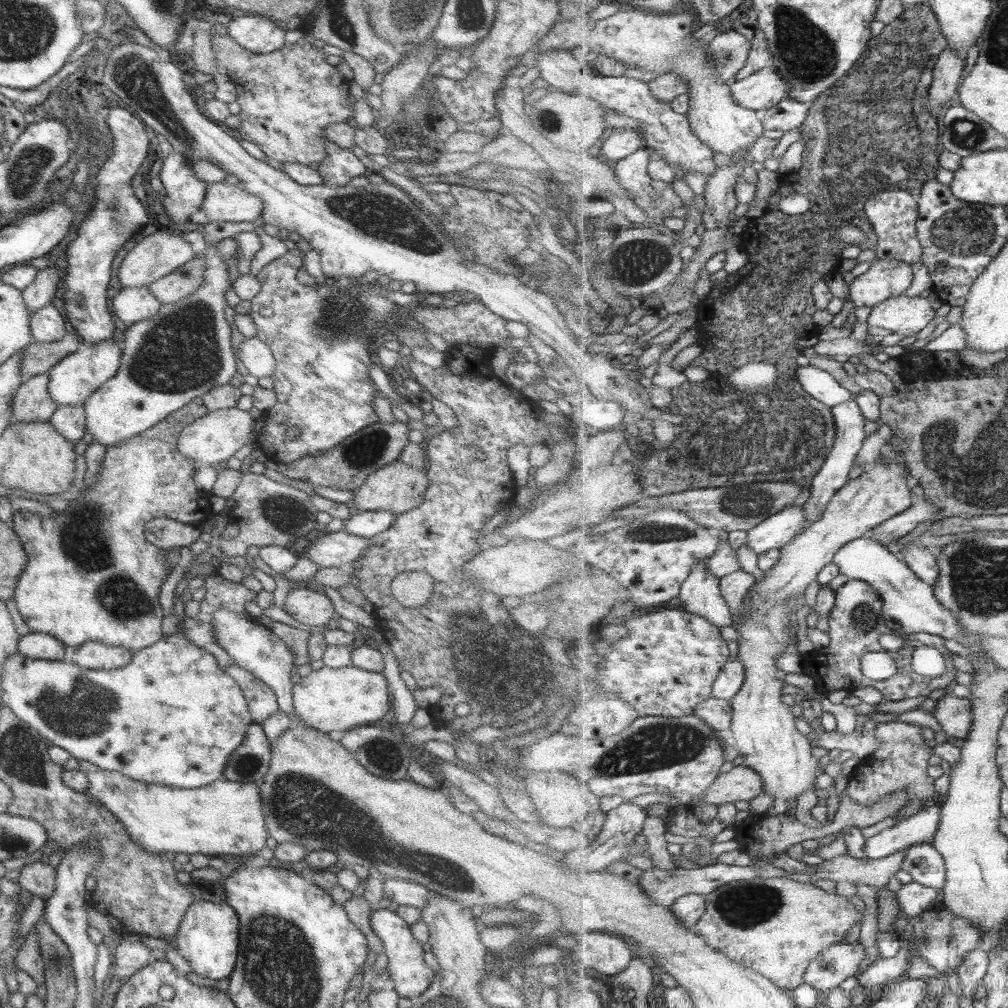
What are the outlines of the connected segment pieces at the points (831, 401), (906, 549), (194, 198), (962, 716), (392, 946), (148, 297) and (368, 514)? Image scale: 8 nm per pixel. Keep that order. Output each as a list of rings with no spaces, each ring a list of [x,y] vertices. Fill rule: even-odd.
[[[807,365],[799,368],[799,380],[813,398],[833,408],[851,401],[855,396],[831,374],[822,368]]]
[[[912,542],[902,547],[902,554],[903,560],[916,572],[916,575],[934,586],[940,573],[937,553]]]
[[[171,151],[160,168],[159,180],[165,200],[163,208],[173,222],[183,222],[197,212],[206,193],[206,182],[193,174],[188,163],[191,162],[183,155]]]
[[[943,695],[937,700],[933,716],[942,731],[953,741],[963,742],[969,738],[972,727],[972,704],[970,699],[955,695]]]
[[[389,908],[372,911],[368,921],[373,934],[382,942],[383,954],[388,960],[386,972],[388,979],[393,981],[394,991],[401,998],[418,997],[429,986],[434,975],[423,963],[424,946],[412,937],[410,925]]]
[[[147,286],[120,290],[111,300],[111,312],[127,327],[156,315],[160,306]]]
[[[361,511],[343,520],[342,529],[349,534],[367,539],[387,530],[395,519],[396,515],[389,511]]]

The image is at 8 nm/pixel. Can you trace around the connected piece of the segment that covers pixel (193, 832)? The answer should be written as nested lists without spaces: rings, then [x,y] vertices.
[[[79,760],[78,764],[77,770],[83,772],[87,778],[88,788],[85,790],[87,798],[99,802],[99,806],[103,806],[115,820],[119,821],[126,835],[140,846],[140,849],[152,853],[204,854],[209,858],[211,856],[247,857],[265,847],[268,834],[259,800],[259,784],[255,782],[227,782],[220,778],[203,787],[184,789],[137,782],[123,774],[101,770],[83,760]]]

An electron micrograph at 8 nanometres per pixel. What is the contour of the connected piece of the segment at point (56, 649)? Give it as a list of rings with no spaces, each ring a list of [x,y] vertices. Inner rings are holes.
[[[29,632],[19,637],[16,651],[29,658],[61,661],[64,646],[52,636]]]

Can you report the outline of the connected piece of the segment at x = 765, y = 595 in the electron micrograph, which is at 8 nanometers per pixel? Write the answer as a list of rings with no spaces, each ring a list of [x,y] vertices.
[[[903,455],[900,456],[900,460],[890,460],[890,462],[879,460],[873,466],[866,467],[859,477],[850,480],[835,493],[826,511],[817,522],[809,525],[792,543],[781,550],[780,561],[770,571],[766,571],[766,575],[758,582],[758,585],[754,586],[750,604],[752,611],[748,615],[744,609],[741,609],[738,623],[733,624],[740,635],[734,647],[745,667],[746,679],[741,690],[730,700],[734,710],[730,730],[736,741],[735,749],[744,757],[743,764],[759,772],[765,784],[763,792],[774,798],[773,806],[765,813],[767,816],[787,814],[790,804],[796,802],[800,794],[811,788],[817,789],[815,778],[823,774],[826,768],[819,764],[819,753],[809,742],[809,738],[797,729],[798,717],[792,711],[792,706],[783,702],[783,688],[787,682],[779,677],[779,672],[782,671],[777,668],[777,658],[791,649],[789,636],[792,634],[791,612],[794,612],[796,608],[794,602],[798,594],[803,594],[813,582],[818,580],[822,569],[834,562],[837,551],[843,549],[843,546],[868,536],[874,528],[912,506],[914,496],[910,488],[912,480]]]

